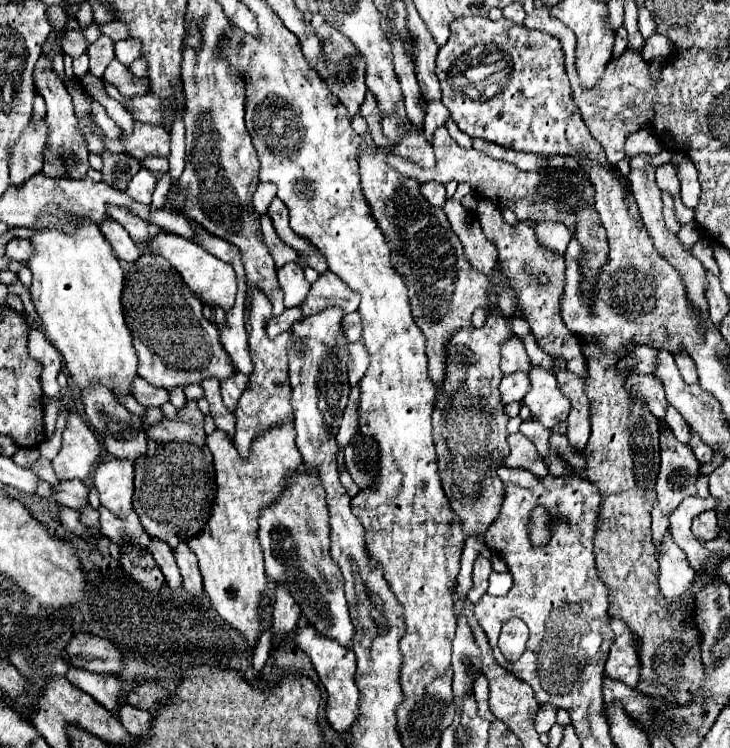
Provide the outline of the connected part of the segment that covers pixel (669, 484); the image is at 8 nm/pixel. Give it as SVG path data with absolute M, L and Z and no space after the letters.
M660 420L660 472L656 480L656 506L652 508L652 536L654 544L658 546L662 536L668 530L668 514L676 510L676 506L688 498L696 496L696 480L698 480L698 462L692 450L688 450L686 444L678 442L672 434L672 430Z

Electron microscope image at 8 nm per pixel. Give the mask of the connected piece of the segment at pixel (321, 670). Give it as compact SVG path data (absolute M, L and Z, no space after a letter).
M310 626L298 630L296 644L310 656L310 660L312 660L312 664L314 664L318 676L320 676L320 682L324 684L324 688L328 692L326 716L328 716L330 726L338 732L350 732L356 718L360 716L360 706L358 706L360 692L358 692L358 686L356 686L356 656L354 656L354 652L344 650L338 642L316 636Z

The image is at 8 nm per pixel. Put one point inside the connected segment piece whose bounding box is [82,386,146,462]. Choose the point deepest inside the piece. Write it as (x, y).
(123, 434)

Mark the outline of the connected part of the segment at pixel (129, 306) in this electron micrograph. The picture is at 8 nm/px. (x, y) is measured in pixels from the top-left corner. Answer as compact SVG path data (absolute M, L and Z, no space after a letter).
M144 254L128 268L124 282L124 316L134 336L134 348L140 360L138 376L150 382L152 386L170 390L184 384L200 384L208 378L226 380L236 374L236 368L228 358L228 352L220 344L218 330L202 314L202 302L192 294L192 290L184 284L180 274L166 258Z

